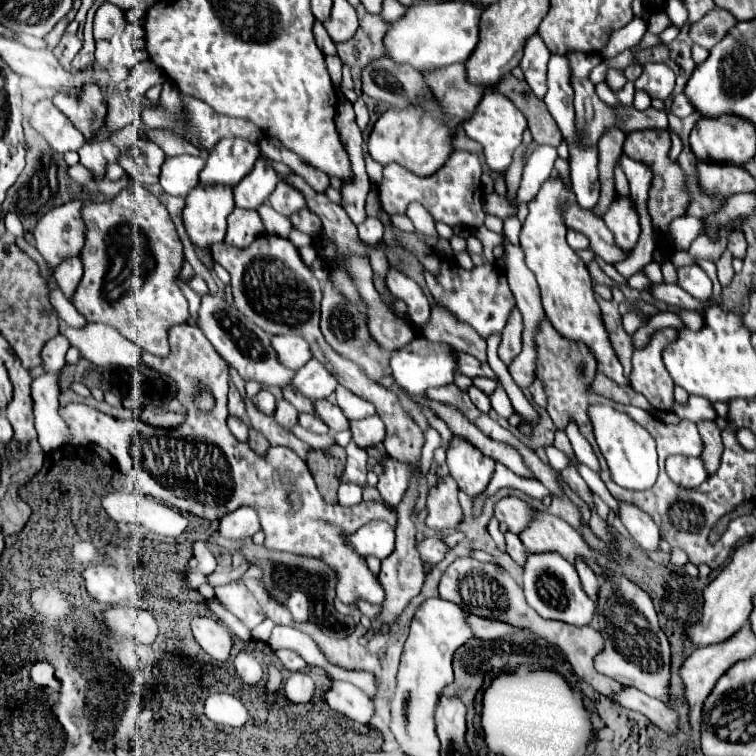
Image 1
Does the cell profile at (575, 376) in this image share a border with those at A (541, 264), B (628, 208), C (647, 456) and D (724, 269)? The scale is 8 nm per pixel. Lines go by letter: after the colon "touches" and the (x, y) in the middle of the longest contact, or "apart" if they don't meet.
A: touches (573, 341)
B: apart
C: touches (592, 429)
D: apart

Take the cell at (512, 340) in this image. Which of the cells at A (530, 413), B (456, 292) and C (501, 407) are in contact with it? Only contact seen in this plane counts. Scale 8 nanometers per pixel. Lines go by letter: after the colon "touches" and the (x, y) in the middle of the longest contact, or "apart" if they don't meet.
A: touches (498, 354)
B: touches (507, 319)
C: apart

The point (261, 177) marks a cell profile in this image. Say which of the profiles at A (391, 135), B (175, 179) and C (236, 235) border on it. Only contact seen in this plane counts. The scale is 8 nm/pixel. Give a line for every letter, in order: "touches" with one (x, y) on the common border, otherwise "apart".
A: apart
B: apart
C: touches (246, 208)

